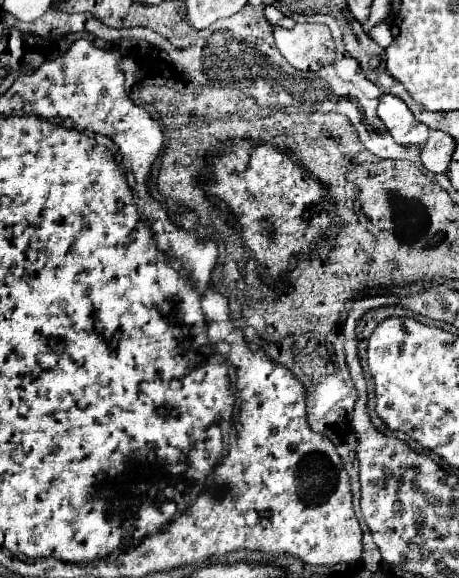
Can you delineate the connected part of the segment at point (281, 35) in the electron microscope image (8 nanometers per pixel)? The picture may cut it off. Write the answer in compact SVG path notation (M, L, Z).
M297 23L291 29L273 27L273 39L289 65L301 71L317 71L333 63L337 47L325 25Z

